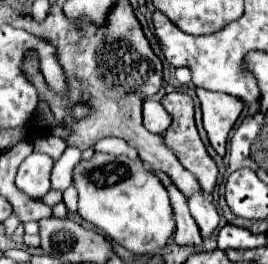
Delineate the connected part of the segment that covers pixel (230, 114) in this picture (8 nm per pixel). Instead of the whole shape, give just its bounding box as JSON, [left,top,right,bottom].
[197,89,243,155]

